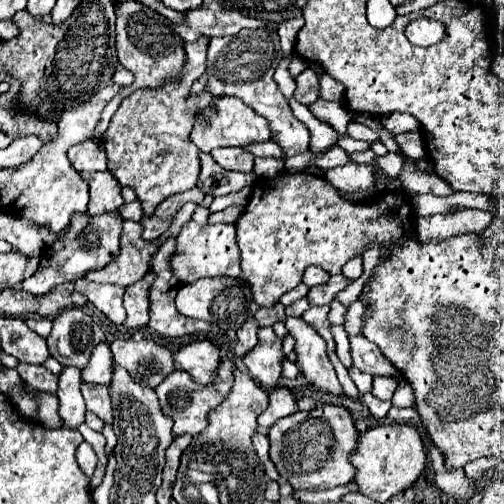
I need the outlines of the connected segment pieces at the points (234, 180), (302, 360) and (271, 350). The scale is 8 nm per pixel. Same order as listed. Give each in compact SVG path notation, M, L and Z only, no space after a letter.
M200 153L200 163L202 163L202 171L200 171L196 187L202 193L228 195L244 187L252 187L256 181L254 173L238 173L238 171L228 171L220 167L214 161L214 157L210 157L210 153Z
M288 317L286 327L290 335L296 339L296 353L298 353L296 365L300 367L302 375L306 375L322 391L342 395L336 371L326 355L326 341L302 317Z
M262 327L258 331L258 345L244 357L244 365L248 367L254 381L264 387L276 387L282 375L282 361L286 359L282 353L282 339L274 333L272 327Z

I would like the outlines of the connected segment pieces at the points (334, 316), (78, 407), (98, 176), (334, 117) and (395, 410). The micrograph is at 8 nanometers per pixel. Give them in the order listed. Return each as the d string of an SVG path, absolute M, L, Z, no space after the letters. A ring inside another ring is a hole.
M332 301L330 303L330 307L332 307L332 311L330 311L330 321L334 323L334 325L344 325L344 321L346 321L346 305L342 305L342 303L336 303L336 301Z
M64 367L60 373L58 383L58 399L60 399L60 419L62 427L78 429L85 421L87 411L84 399L80 392L82 383L82 369L78 367Z
M92 171L92 173L80 173L80 175L90 185L88 215L110 213L124 205L122 189L120 189L118 181L108 171Z
M318 99L316 103L310 105L310 111L326 121L330 127L334 127L334 131L340 135L340 137L348 137L346 133L346 127L348 123L352 121L352 111L348 111L342 103L332 103L332 101L324 101L324 99Z
M392 407L389 413L387 414L387 417L393 420L394 422L407 424L410 421L417 419L418 413L413 407Z

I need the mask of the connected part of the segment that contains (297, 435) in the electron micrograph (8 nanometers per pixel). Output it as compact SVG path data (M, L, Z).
M320 405L312 411L292 413L270 427L270 459L294 489L334 489L354 481L356 469L350 457L356 451L358 435L348 409L340 405Z

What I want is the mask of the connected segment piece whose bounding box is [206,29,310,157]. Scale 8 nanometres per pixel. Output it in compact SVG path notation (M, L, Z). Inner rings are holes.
M242 29L230 37L212 37L208 47L208 93L212 95L234 95L250 105L258 115L266 117L272 125L274 141L284 149L286 157L304 153L310 143L308 127L298 121L288 105L288 99L276 89L272 79L276 65L282 59L280 41L274 29Z

